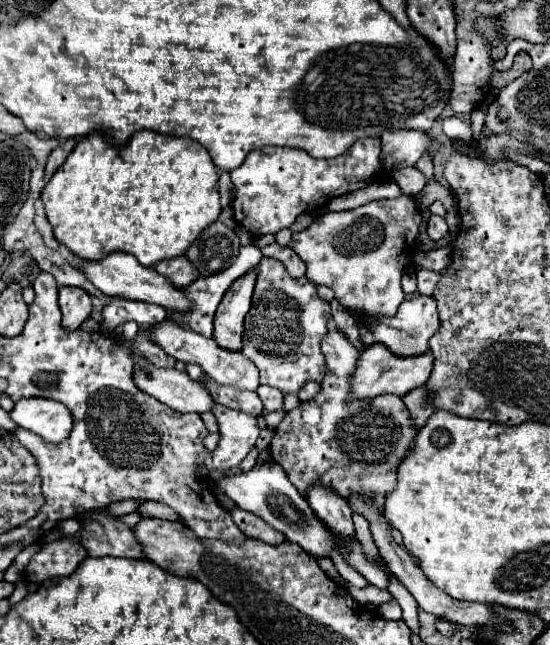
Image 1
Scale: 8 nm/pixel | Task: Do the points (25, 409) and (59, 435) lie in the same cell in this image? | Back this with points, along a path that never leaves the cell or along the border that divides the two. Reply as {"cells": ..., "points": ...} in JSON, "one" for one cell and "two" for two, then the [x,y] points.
{"cells":"one","points":[[41,421],[55,436]]}

